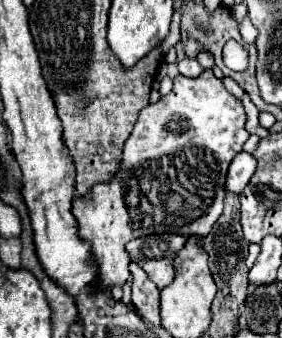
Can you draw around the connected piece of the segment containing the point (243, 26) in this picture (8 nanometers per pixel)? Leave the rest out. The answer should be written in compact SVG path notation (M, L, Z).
M246 16L244 20L239 25L239 31L242 36L243 41L246 44L254 43L257 36L258 31L251 23L250 19Z

